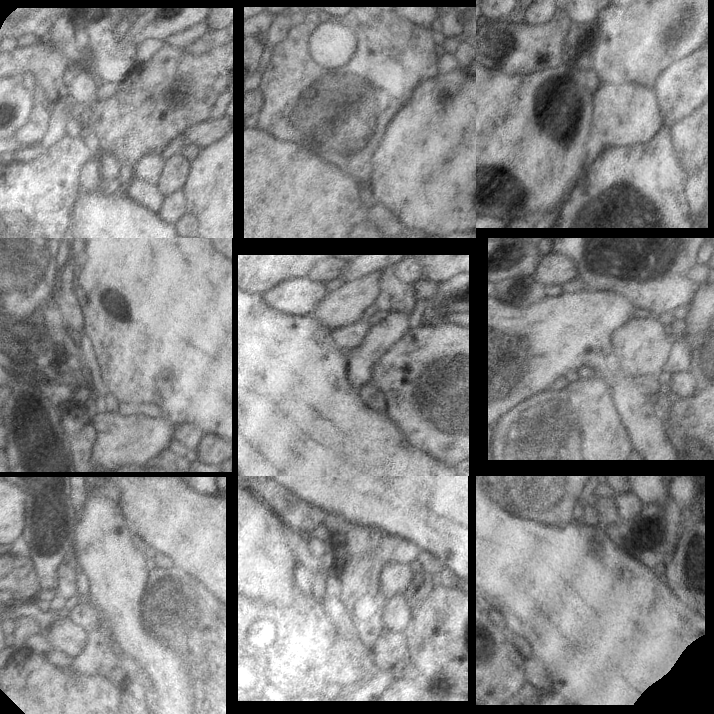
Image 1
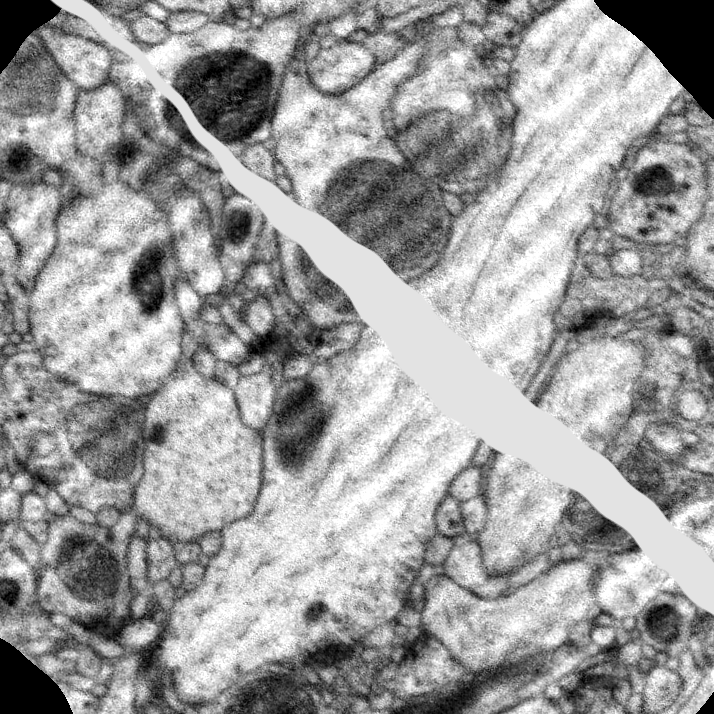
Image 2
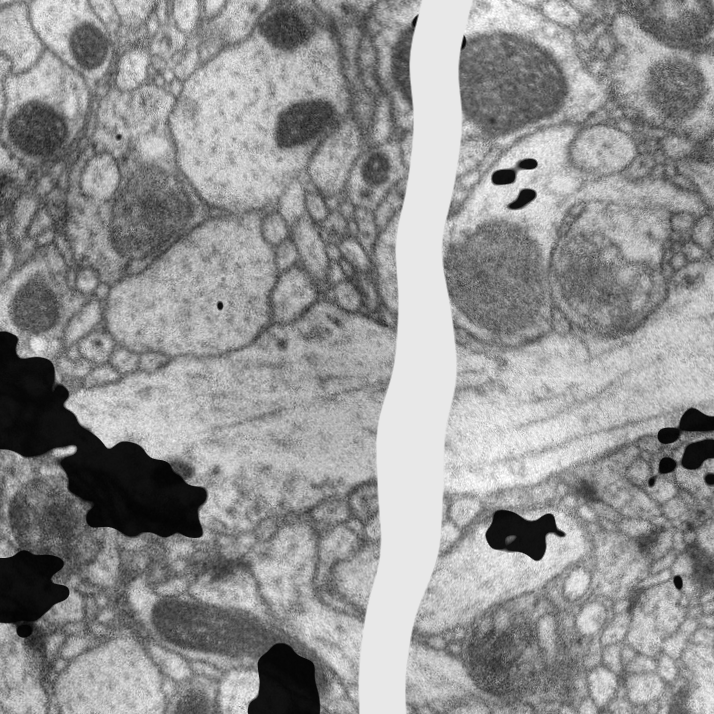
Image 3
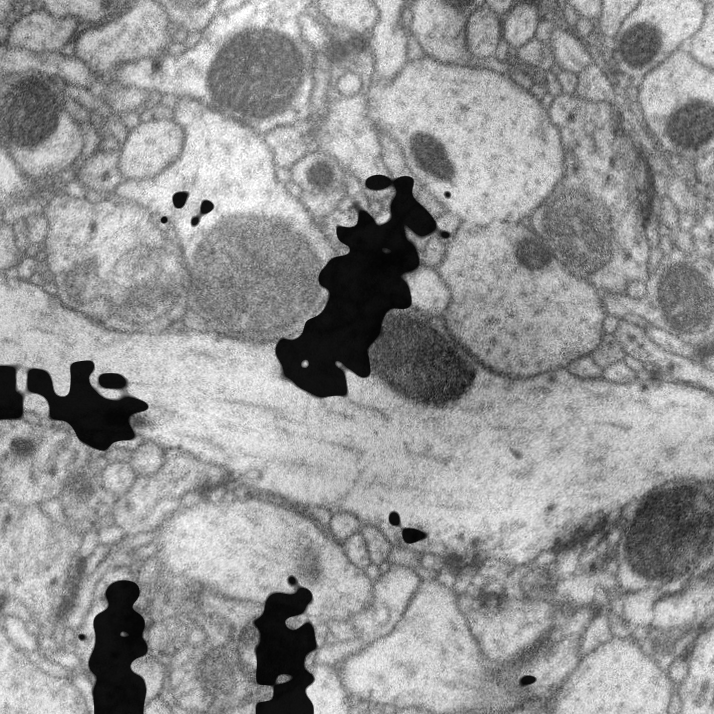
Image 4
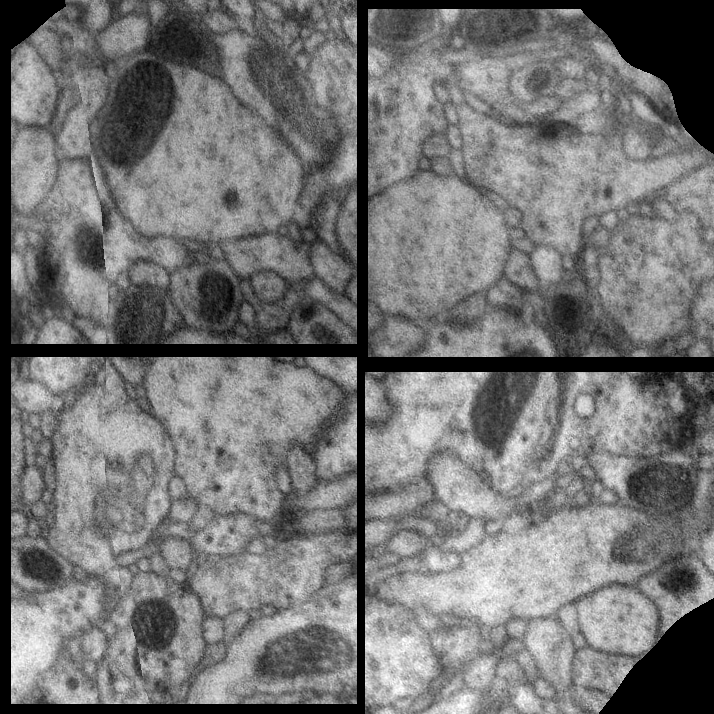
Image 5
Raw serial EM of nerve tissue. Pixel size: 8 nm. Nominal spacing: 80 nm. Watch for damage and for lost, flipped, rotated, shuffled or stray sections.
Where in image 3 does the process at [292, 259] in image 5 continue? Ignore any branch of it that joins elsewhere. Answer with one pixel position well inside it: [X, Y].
[331, 164]

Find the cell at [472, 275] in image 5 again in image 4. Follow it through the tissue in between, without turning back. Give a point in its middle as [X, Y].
[517, 304]

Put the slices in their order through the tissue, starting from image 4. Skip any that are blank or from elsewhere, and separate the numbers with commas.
4, 2, 3, 1, 5

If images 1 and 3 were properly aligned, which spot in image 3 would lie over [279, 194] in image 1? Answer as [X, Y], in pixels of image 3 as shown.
[186, 287]

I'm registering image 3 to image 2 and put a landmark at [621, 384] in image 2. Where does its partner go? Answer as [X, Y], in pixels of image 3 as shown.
[568, 559]

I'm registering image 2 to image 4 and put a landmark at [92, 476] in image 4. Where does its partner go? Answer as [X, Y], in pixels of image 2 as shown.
[637, 242]

